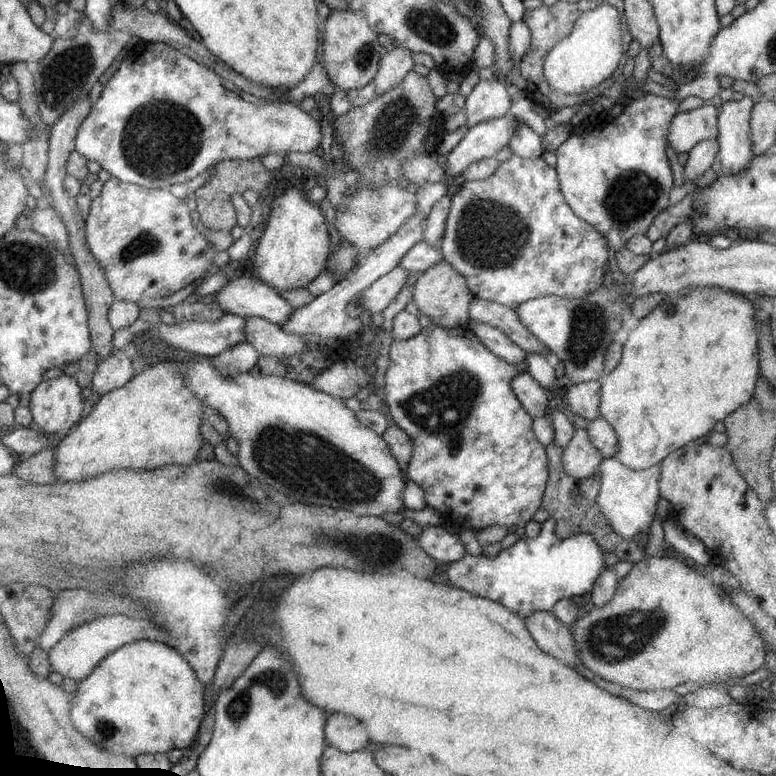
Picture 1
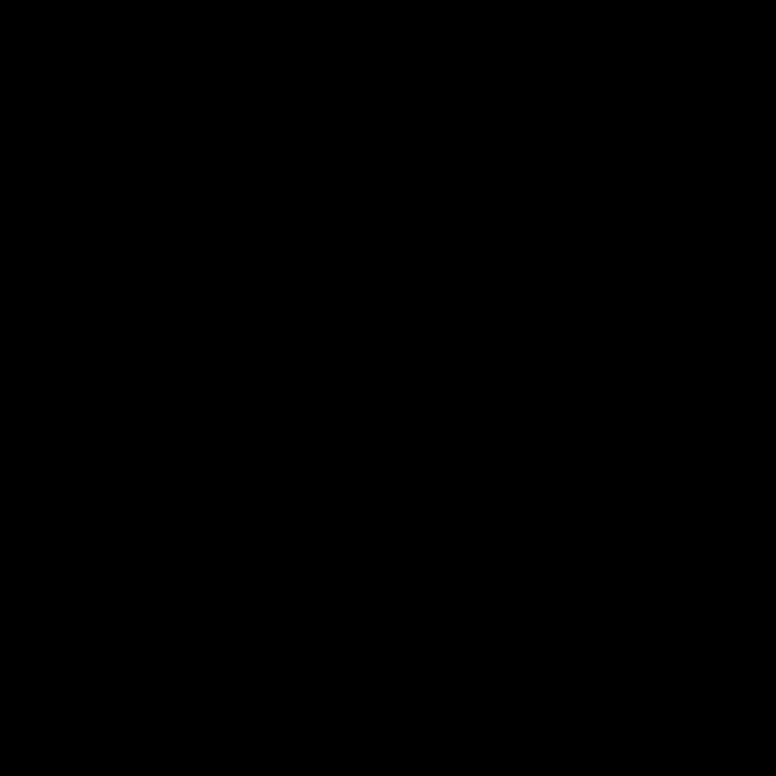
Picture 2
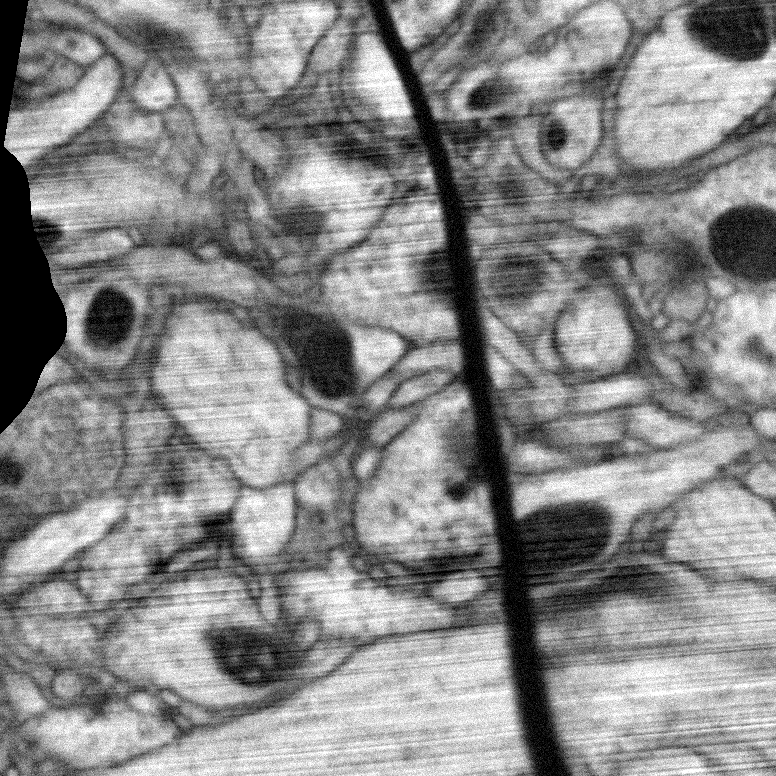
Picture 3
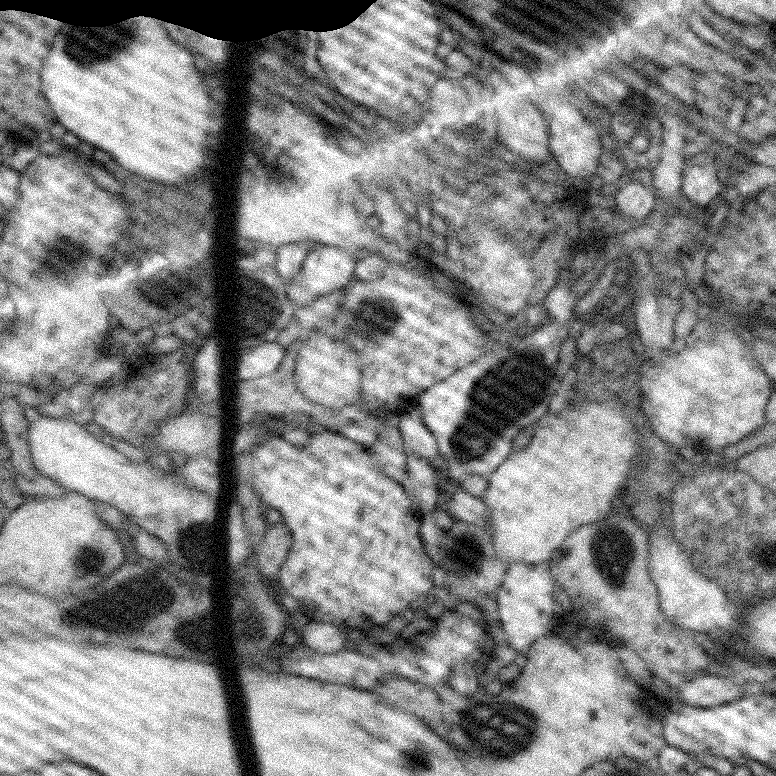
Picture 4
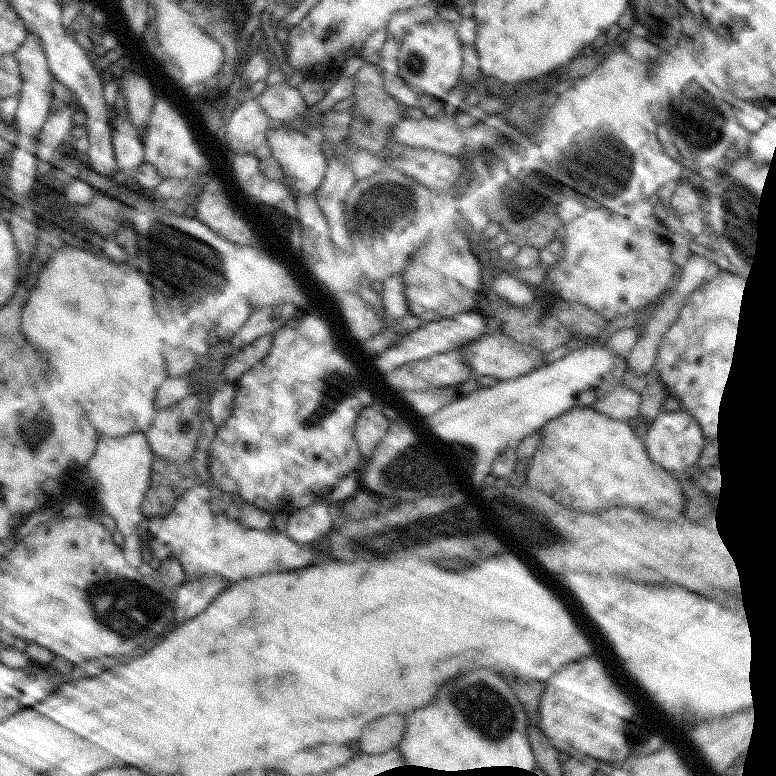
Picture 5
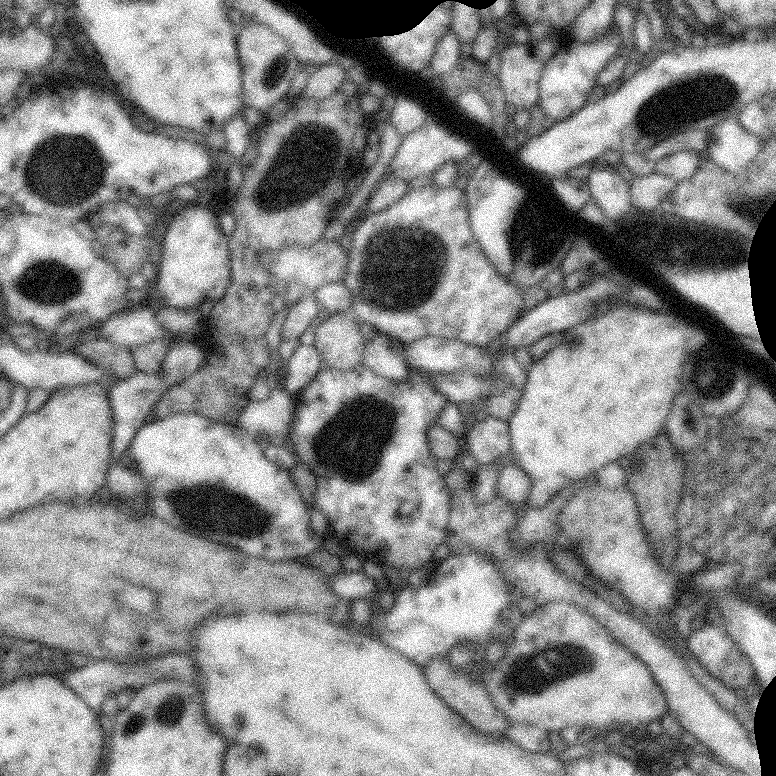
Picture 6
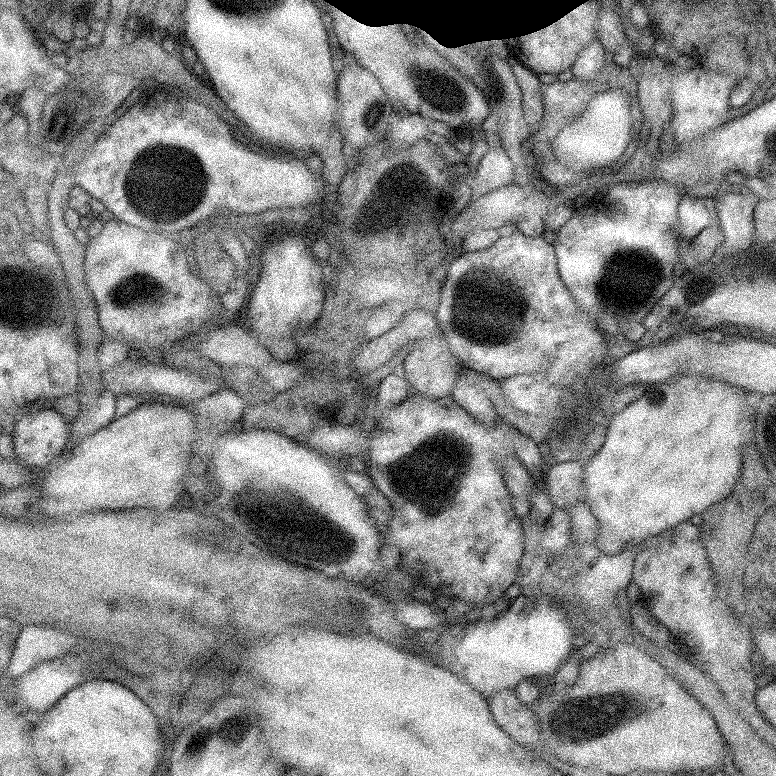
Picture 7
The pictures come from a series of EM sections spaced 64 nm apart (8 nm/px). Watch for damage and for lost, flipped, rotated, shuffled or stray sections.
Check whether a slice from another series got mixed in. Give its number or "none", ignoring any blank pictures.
none

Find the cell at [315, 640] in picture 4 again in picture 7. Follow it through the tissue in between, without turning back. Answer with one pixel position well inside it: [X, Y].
[416, 616]

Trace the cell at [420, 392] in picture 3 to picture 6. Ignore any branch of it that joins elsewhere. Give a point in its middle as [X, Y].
[384, 363]

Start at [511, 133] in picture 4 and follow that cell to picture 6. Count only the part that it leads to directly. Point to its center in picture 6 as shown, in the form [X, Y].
[521, 66]

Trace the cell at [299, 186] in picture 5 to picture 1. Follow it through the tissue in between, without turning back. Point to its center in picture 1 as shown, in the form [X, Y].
[482, 141]

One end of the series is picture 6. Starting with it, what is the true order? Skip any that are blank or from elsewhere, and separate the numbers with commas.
6, 7, 1, 3, 5, 4

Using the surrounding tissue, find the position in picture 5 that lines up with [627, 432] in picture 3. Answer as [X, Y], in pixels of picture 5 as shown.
[478, 369]

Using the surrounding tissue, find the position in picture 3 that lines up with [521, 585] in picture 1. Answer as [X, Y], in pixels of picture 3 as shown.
[357, 619]

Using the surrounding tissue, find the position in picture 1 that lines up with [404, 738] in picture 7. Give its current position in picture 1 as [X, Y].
[447, 671]

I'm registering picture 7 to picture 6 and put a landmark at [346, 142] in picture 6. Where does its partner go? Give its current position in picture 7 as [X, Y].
[438, 186]

